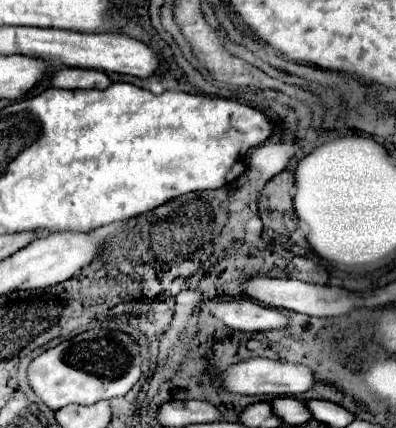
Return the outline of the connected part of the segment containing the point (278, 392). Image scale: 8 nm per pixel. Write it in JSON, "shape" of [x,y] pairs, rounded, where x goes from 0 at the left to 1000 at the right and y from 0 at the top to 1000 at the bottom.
{"shape":[[[641,836],[606,850],[581,855],[566,869],[566,902],[596,921],[677,921],[677,925],[753,925],[783,911],[798,893],[793,869],[768,850],[737,846],[697,846],[677,836]]]}

